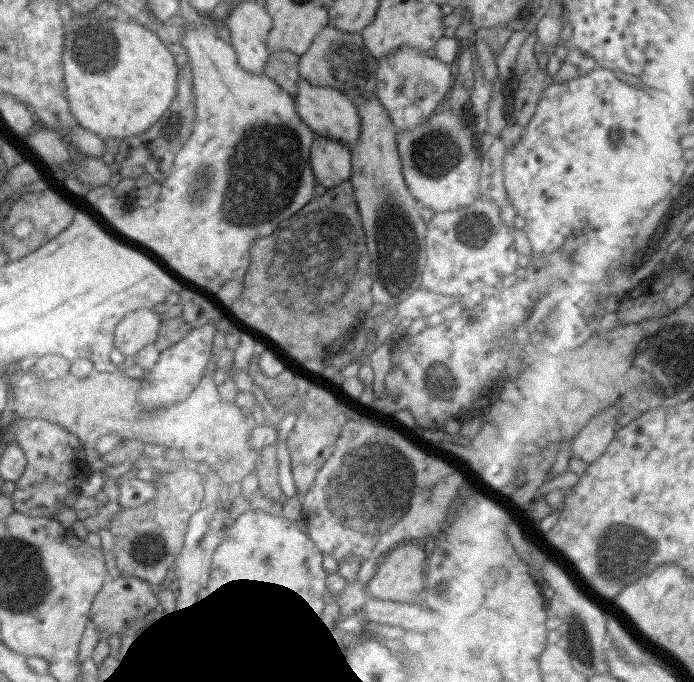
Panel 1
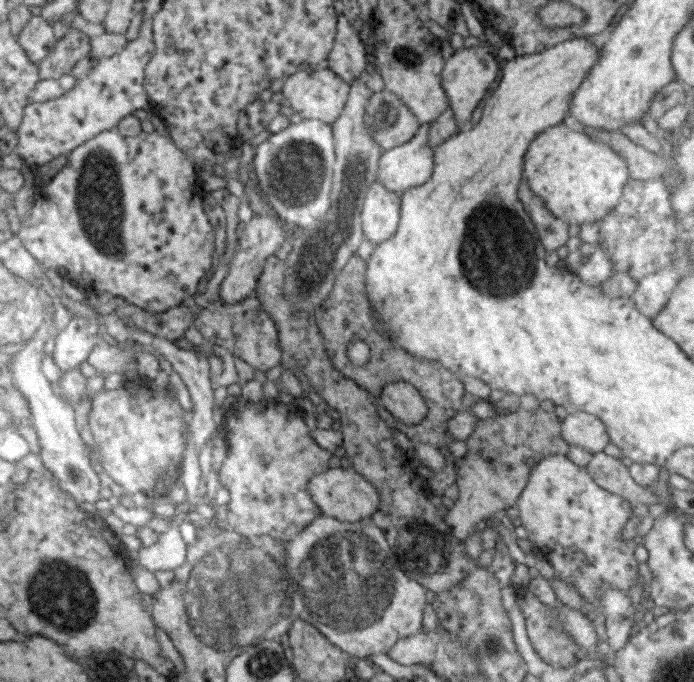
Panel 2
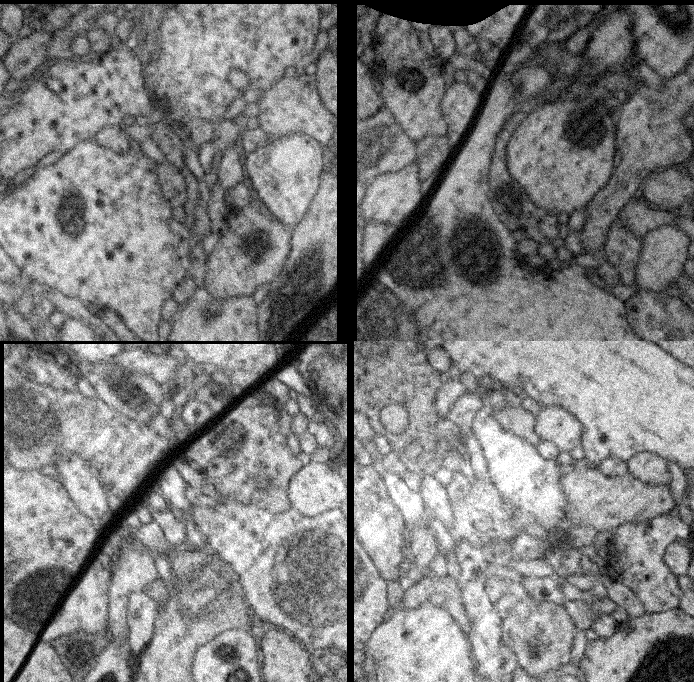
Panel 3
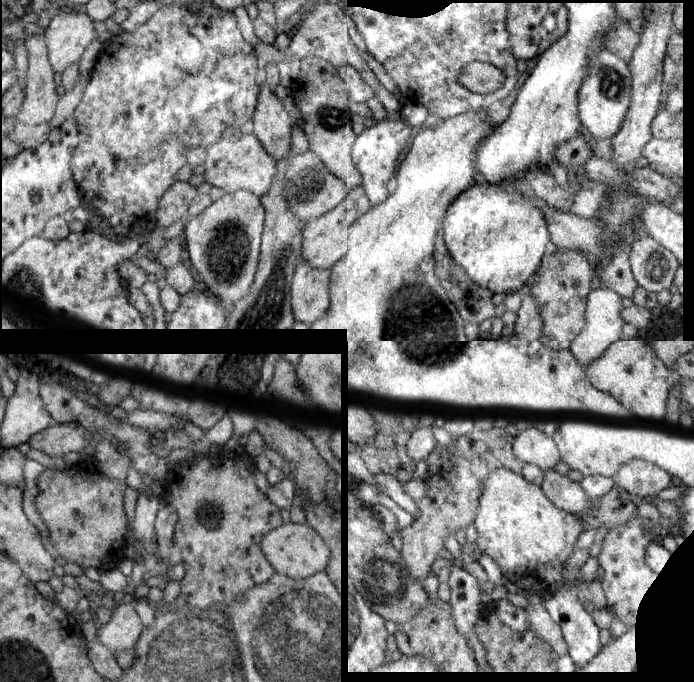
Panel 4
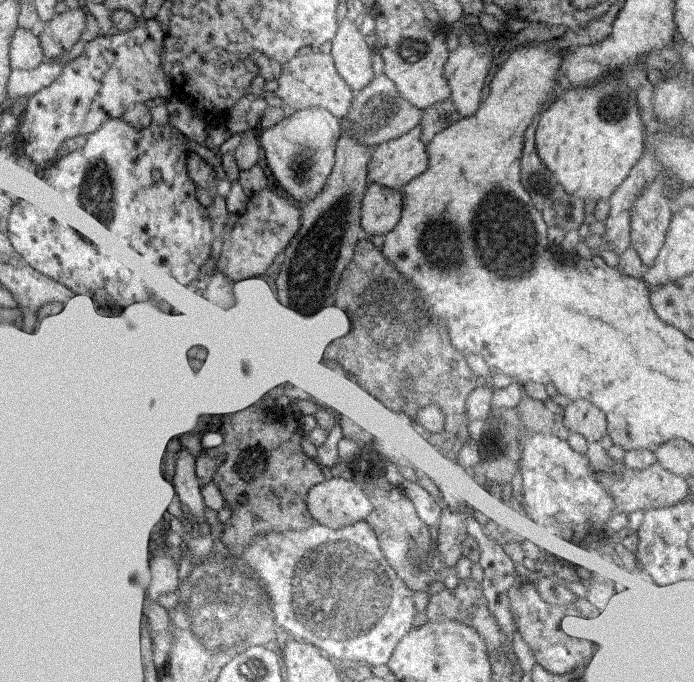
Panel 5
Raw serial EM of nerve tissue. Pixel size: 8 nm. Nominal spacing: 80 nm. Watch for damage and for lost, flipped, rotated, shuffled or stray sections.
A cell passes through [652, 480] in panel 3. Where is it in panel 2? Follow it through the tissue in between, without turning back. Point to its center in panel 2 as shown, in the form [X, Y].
[692, 463]

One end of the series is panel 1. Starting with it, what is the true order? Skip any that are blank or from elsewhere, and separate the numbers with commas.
1, 3, 5, 4, 2

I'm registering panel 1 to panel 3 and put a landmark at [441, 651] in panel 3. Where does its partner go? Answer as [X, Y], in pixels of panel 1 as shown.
[242, 562]

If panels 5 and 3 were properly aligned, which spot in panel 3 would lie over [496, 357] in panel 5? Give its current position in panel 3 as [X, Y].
[463, 361]

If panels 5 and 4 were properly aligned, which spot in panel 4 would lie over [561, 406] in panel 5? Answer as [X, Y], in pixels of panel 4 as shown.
[509, 434]

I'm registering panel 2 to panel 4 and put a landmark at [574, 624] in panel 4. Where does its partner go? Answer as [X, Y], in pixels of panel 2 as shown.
[611, 601]

